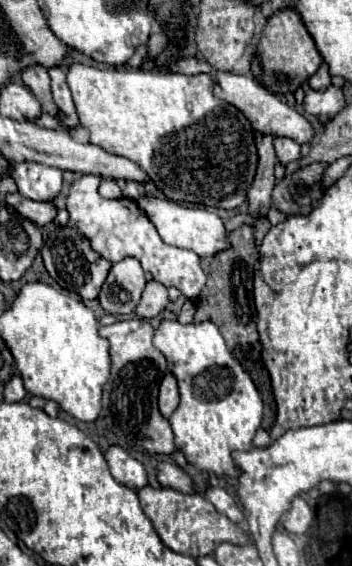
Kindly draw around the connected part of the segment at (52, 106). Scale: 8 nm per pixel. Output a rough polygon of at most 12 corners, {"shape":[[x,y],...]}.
{"shape":[[44,67],[22,71],[24,85],[38,97],[44,111],[60,117],[52,101],[50,77]]}

